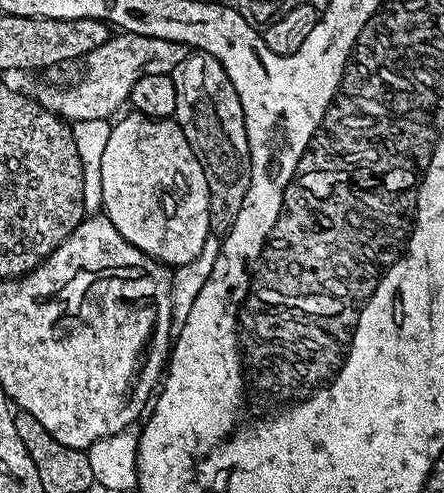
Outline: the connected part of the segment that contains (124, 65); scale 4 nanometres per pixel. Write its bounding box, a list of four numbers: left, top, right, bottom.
[37,32,188,124]

